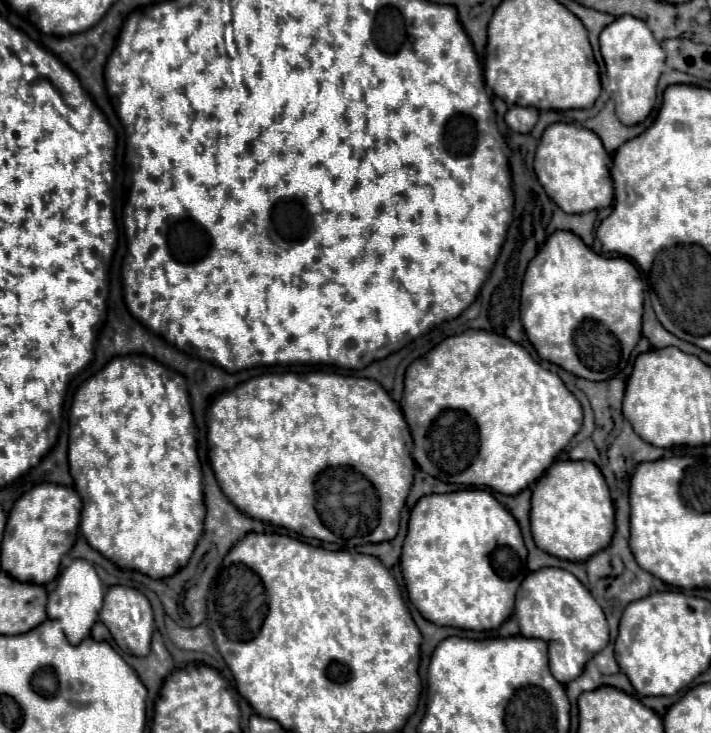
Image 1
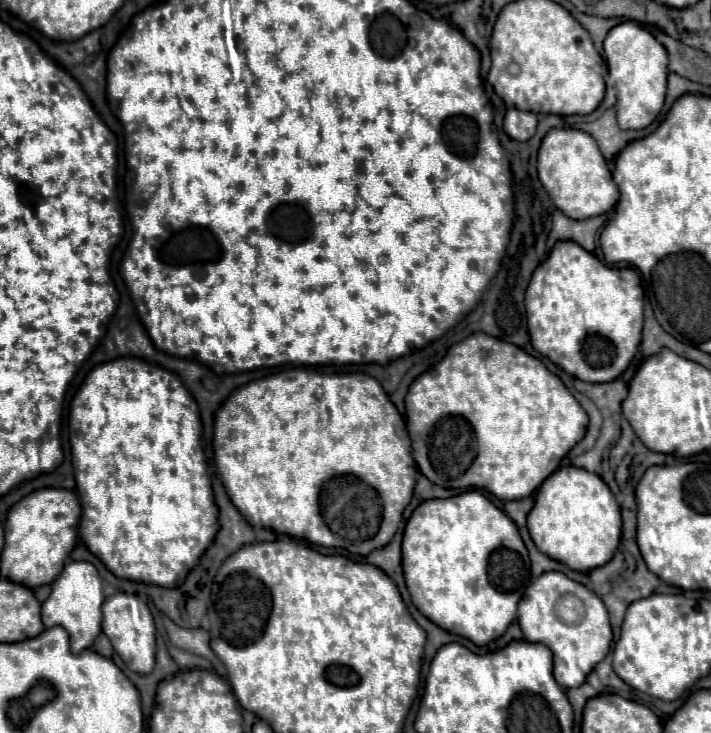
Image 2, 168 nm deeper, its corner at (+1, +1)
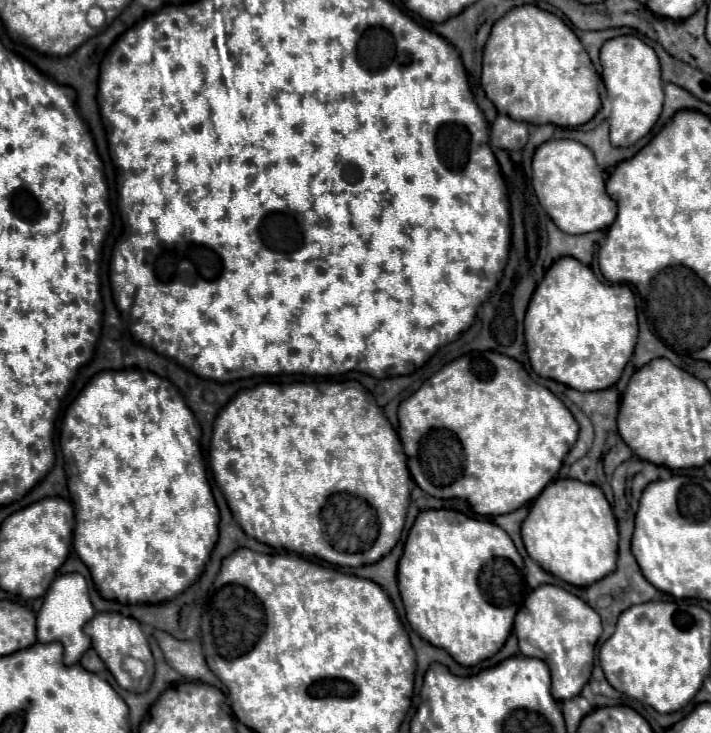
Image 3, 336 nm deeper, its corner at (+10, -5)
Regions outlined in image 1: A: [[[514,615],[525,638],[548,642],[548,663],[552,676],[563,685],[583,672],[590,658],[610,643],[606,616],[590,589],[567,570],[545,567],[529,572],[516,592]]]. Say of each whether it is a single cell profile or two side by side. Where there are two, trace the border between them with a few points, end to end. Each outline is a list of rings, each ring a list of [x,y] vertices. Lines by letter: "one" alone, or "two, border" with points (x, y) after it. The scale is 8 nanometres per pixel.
A: one

